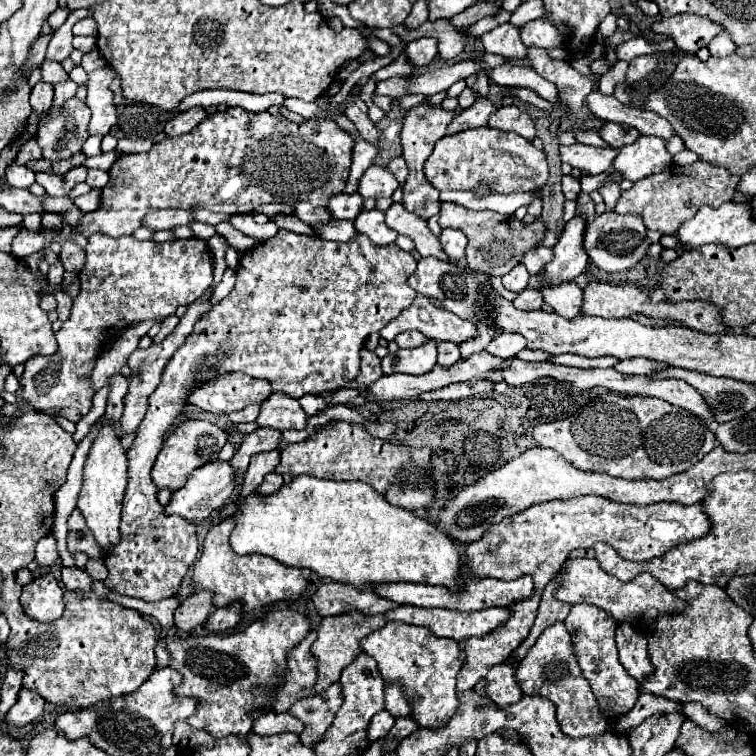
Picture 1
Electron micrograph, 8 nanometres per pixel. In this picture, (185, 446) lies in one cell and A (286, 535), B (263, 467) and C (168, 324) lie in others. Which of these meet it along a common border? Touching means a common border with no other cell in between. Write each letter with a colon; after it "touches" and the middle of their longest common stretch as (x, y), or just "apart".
A: apart
B: apart
C: apart

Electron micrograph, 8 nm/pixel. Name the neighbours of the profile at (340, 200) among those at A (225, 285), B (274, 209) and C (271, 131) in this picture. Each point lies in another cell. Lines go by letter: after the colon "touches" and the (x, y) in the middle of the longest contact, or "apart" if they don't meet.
A: apart
B: apart
C: touches (333, 196)

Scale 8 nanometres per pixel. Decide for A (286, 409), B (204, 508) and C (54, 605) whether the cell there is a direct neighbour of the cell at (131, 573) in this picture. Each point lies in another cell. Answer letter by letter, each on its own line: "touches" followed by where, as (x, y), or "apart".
A: touches (286, 394)
B: touches (178, 515)
C: apart

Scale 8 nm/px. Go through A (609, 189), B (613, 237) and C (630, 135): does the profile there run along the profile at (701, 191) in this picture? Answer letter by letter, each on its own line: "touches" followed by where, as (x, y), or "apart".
A: touches (618, 200)
B: touches (634, 214)
C: apart

